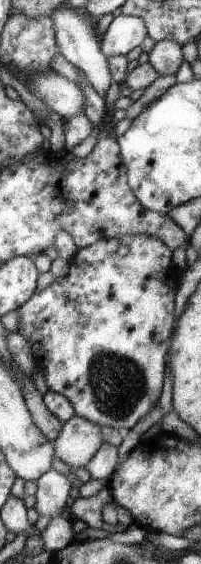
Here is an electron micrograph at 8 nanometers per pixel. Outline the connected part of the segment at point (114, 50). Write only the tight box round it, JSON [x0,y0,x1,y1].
[100,16,148,56]

